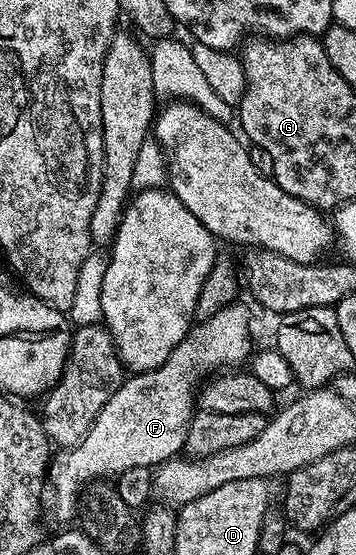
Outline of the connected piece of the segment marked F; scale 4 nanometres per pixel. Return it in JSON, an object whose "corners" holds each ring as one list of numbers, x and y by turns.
{"corners":[[240,304,227,306,217,312,207,322,200,322,190,329,172,354,160,367,153,371,132,373,109,396,109,404,101,408,101,412,93,420,89,432,75,446,63,448,52,457,49,467,49,498,57,517,67,524,77,514,81,495,96,480,107,480,109,476,118,476,121,471,129,468,158,468,169,459,176,457,187,445,187,427,197,410,197,391,208,376,222,371,224,368,235,368,251,354,251,314]]}

